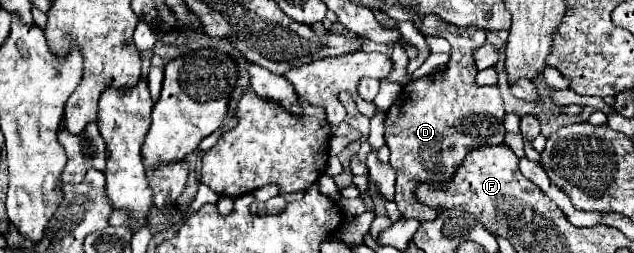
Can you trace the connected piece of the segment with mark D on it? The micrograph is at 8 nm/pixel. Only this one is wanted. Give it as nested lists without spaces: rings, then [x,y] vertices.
[[[426,16],[420,26],[426,36],[442,36],[452,44],[450,62],[444,72],[418,78],[402,88],[398,100],[386,112],[386,144],[390,148],[390,164],[396,170],[394,202],[404,218],[434,220],[438,210],[422,204],[416,198],[420,184],[448,184],[456,168],[472,148],[504,142],[504,104],[498,86],[478,86],[478,68],[472,52],[486,42],[486,32],[480,28],[452,28]]]

